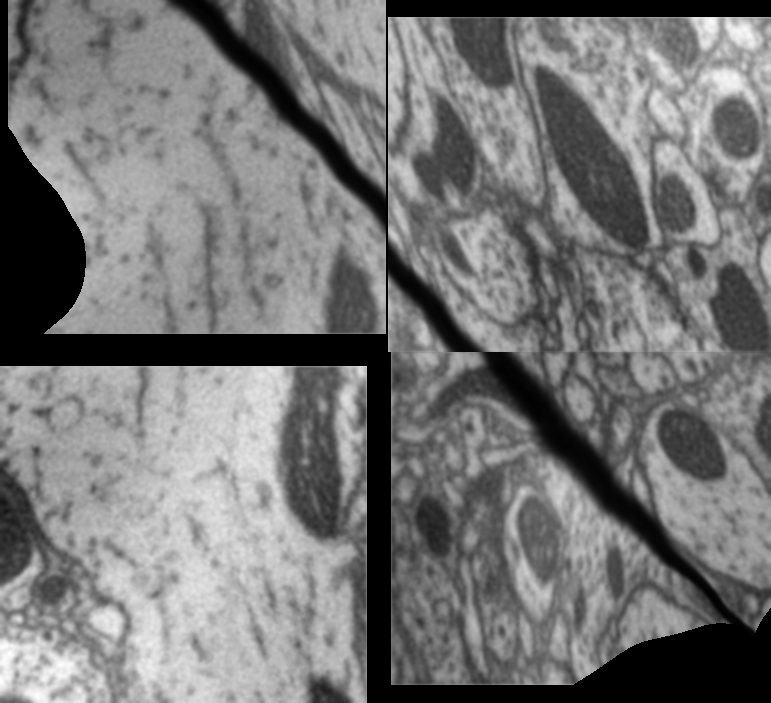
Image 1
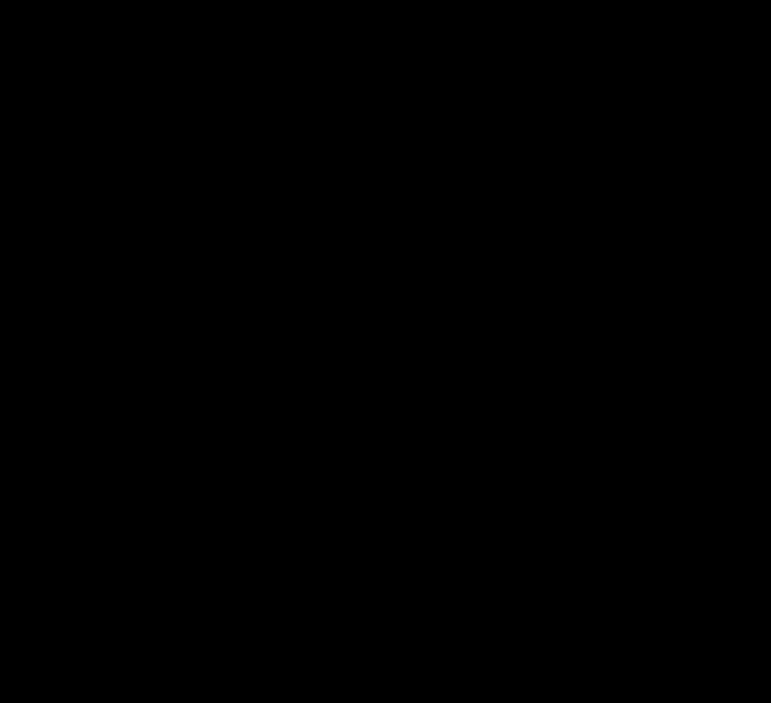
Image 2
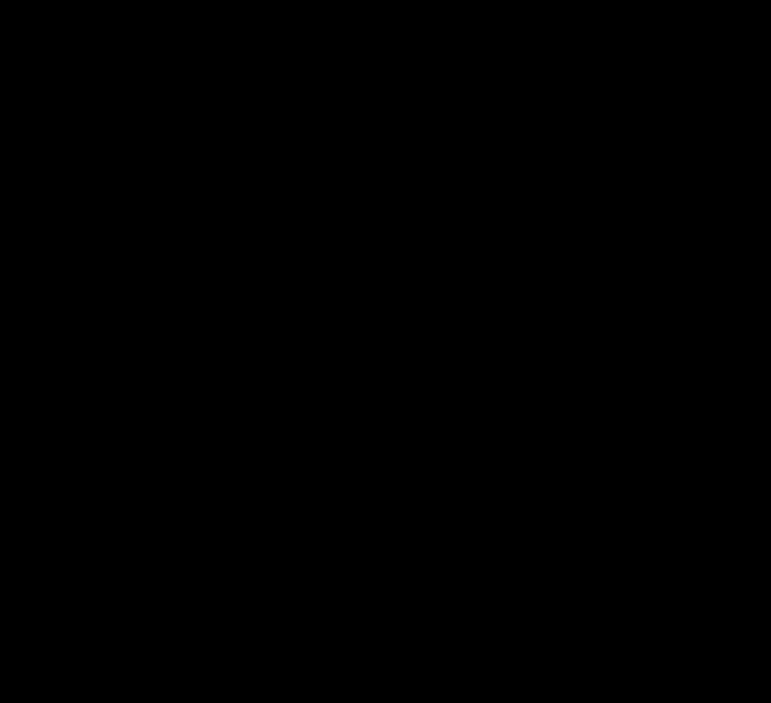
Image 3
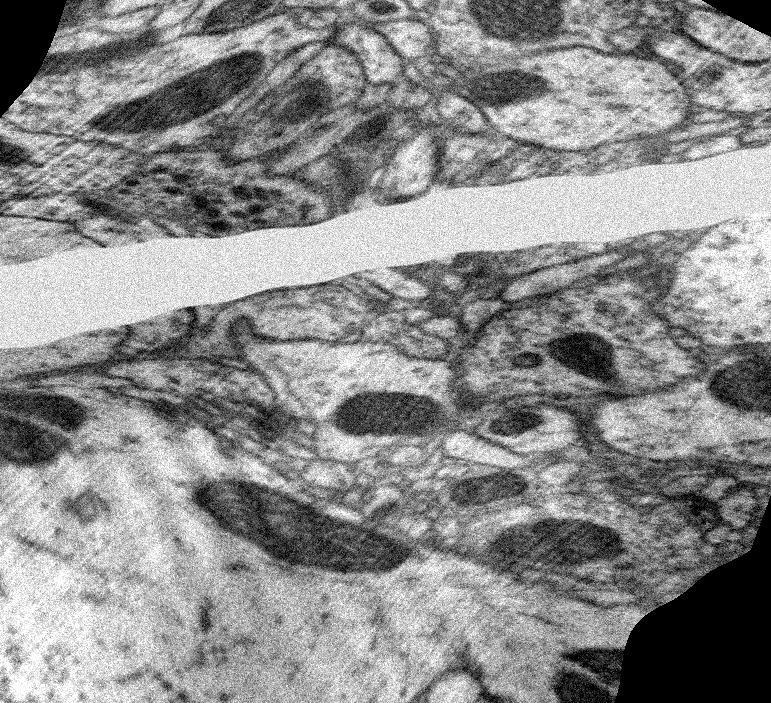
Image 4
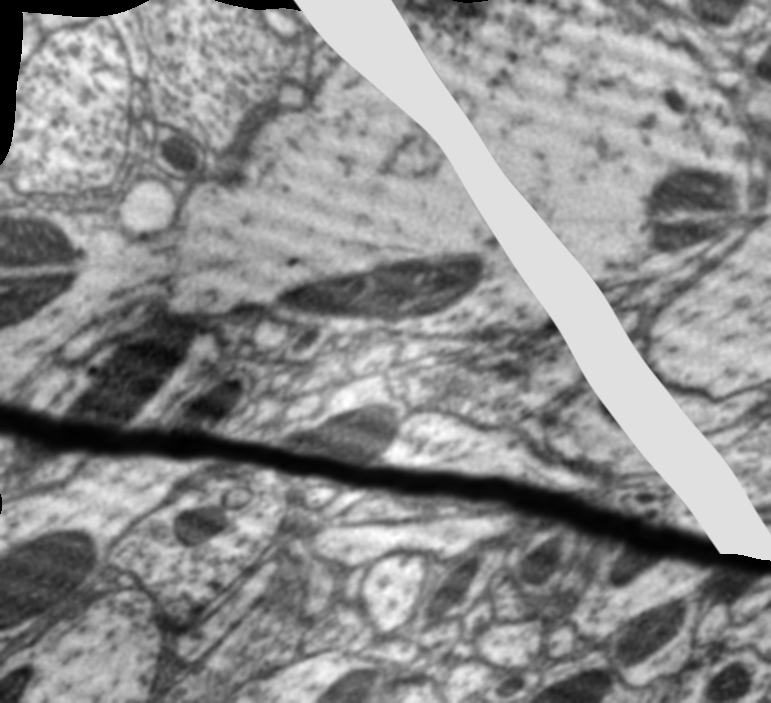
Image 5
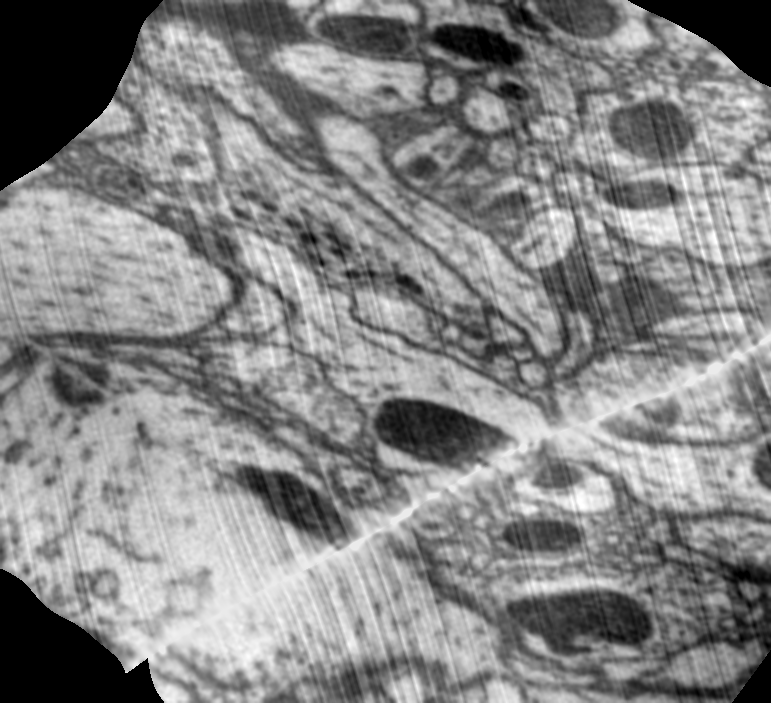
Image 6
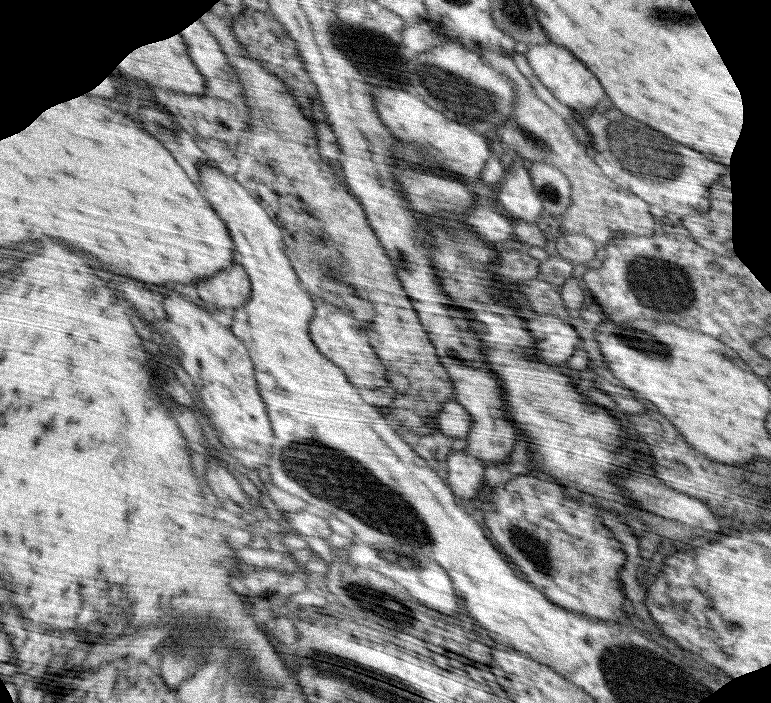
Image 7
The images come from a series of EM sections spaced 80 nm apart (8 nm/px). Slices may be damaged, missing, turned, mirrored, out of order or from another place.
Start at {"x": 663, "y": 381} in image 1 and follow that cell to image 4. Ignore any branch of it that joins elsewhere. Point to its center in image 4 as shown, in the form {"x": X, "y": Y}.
{"x": 382, "y": 62}

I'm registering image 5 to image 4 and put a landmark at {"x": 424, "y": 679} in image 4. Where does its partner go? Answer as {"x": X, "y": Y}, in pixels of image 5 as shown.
{"x": 184, "y": 198}

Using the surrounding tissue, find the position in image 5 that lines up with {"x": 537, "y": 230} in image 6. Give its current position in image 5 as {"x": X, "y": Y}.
{"x": 404, "y": 595}

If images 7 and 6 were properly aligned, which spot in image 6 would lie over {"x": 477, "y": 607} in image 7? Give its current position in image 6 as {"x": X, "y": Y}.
{"x": 620, "y": 486}

